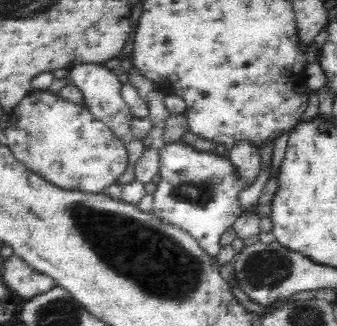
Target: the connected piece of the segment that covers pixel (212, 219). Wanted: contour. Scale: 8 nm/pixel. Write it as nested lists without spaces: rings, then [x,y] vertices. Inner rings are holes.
[[[165,142],[158,148],[161,181],[154,195],[153,213],[164,223],[189,233],[207,255],[216,257],[222,235],[235,227],[242,210],[238,196],[251,184],[243,180],[230,158],[195,149],[185,142]]]

